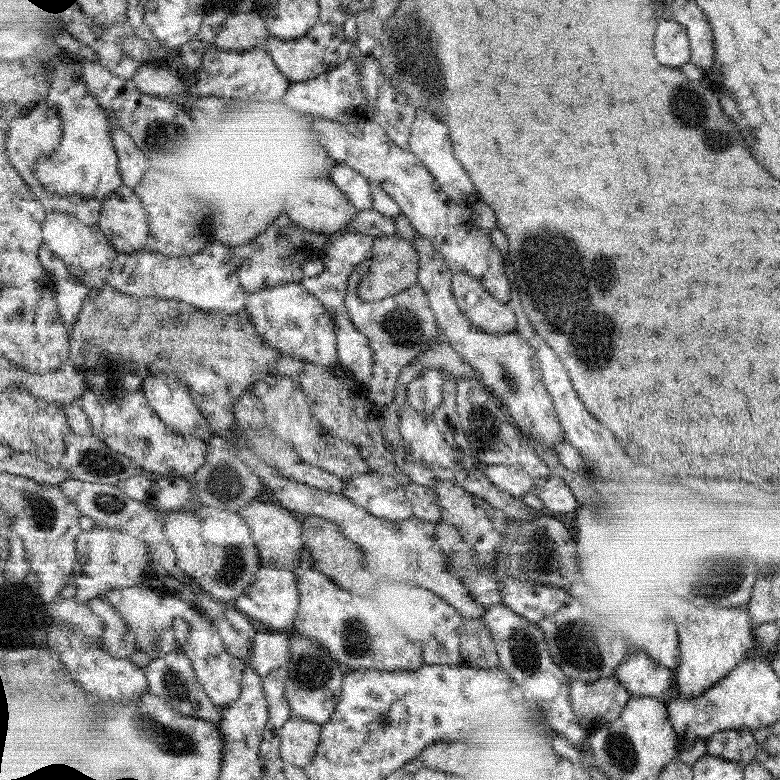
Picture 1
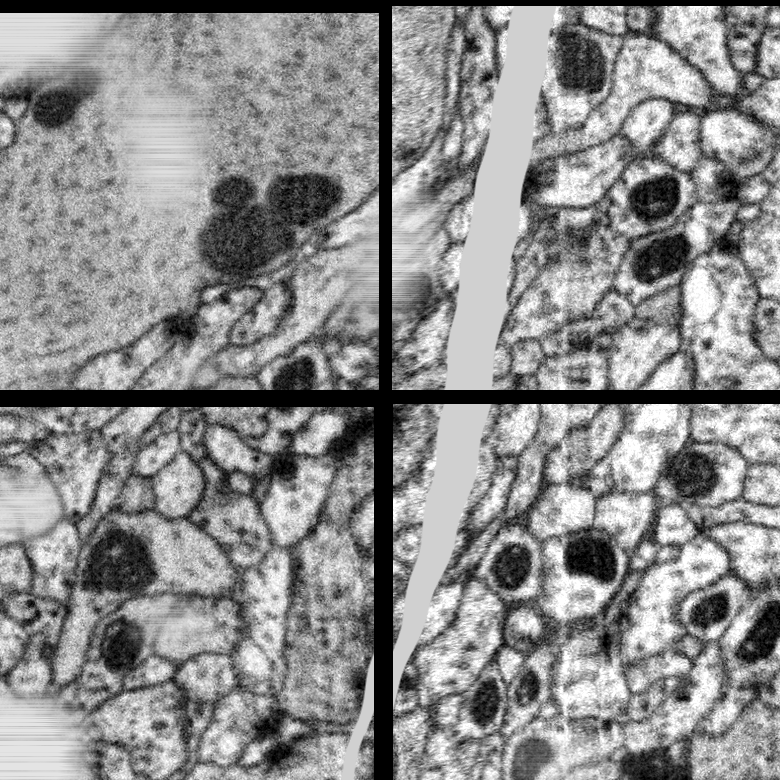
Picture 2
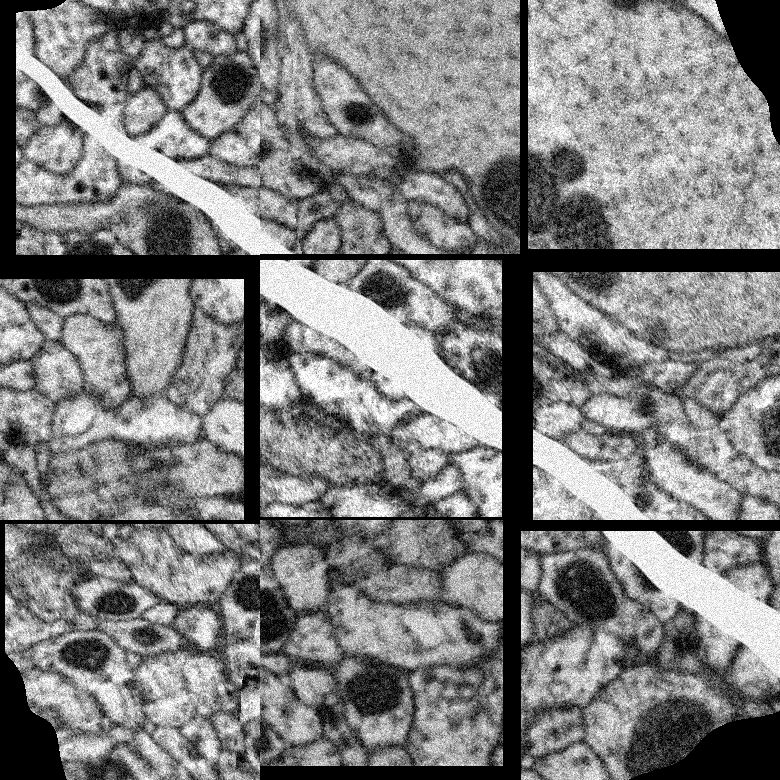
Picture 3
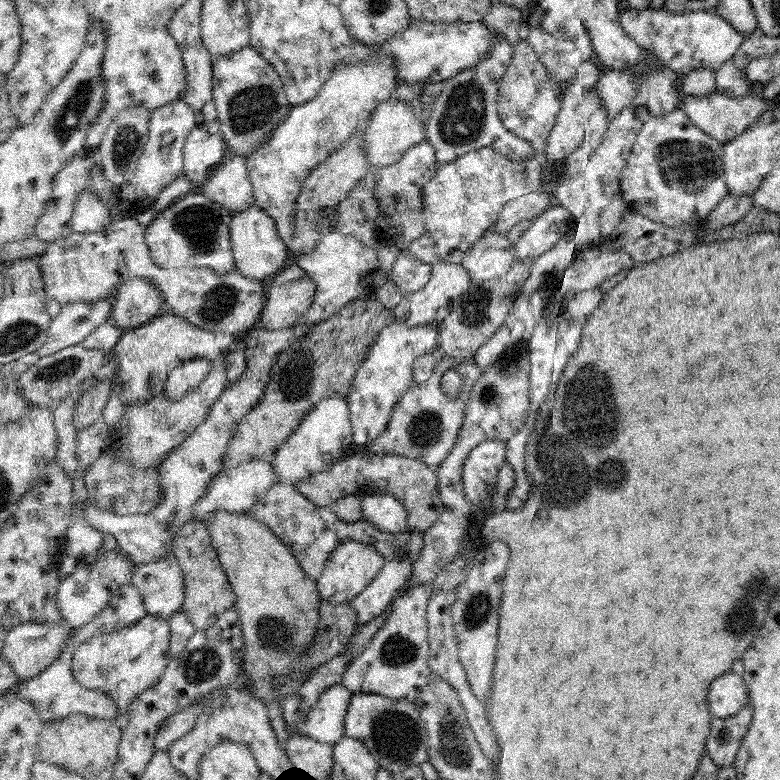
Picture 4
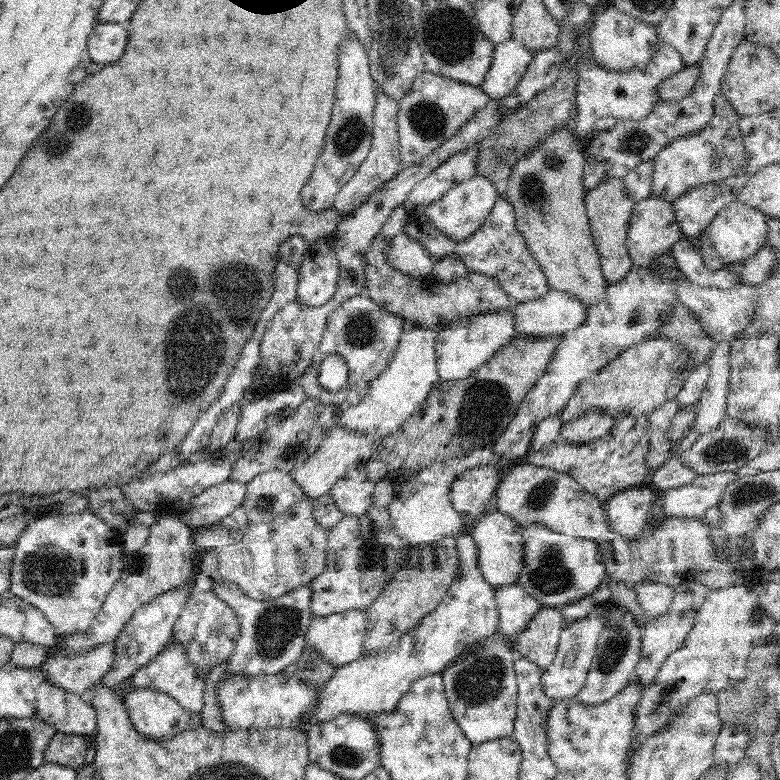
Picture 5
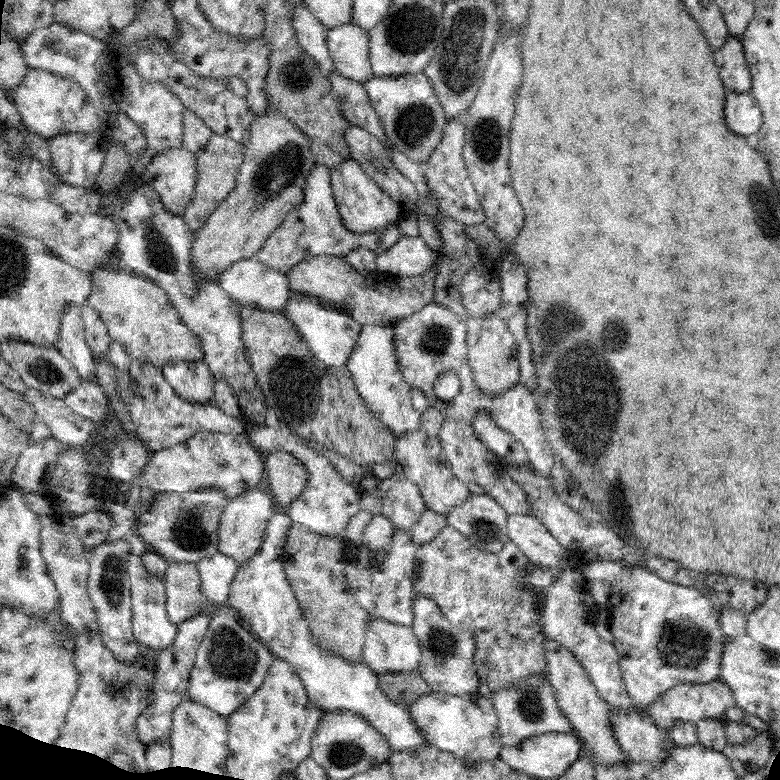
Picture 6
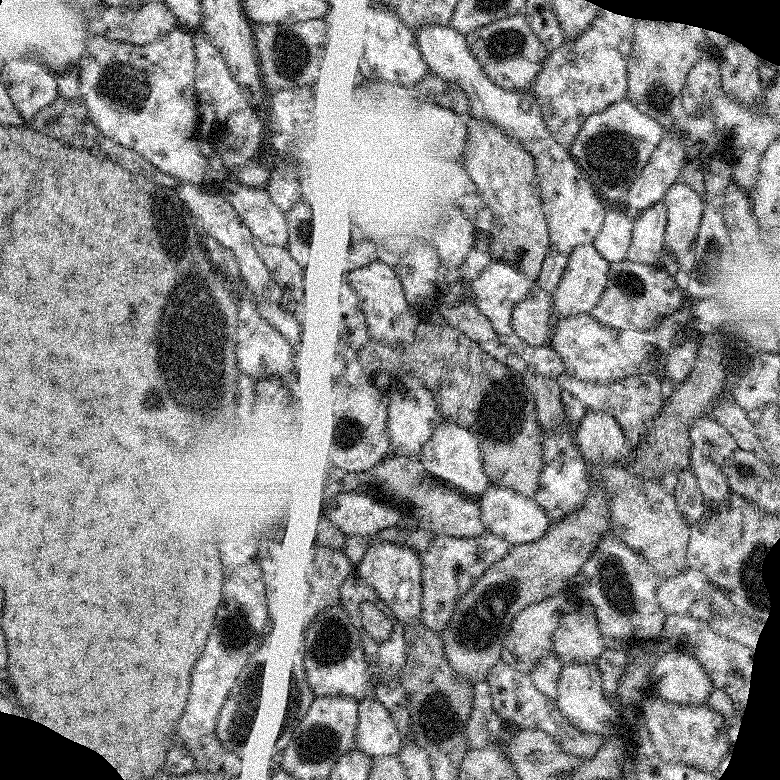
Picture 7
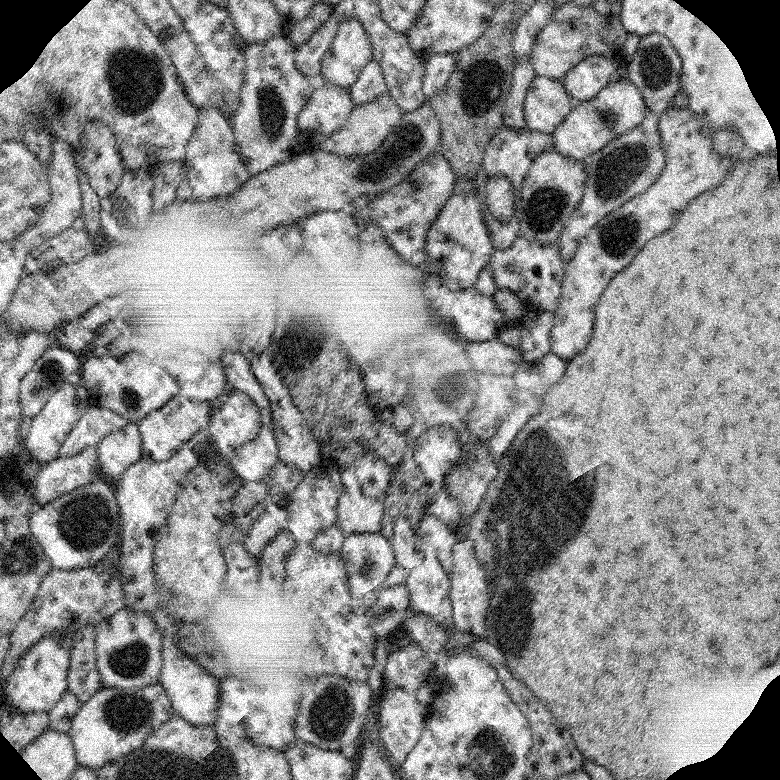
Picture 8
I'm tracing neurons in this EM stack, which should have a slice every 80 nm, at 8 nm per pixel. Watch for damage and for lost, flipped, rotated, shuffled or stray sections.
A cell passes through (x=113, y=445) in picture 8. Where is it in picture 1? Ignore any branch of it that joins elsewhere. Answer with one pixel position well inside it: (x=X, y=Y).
(x=275, y=599)

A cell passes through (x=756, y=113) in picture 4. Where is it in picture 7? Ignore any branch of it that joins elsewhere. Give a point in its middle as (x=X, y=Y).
(x=126, y=24)

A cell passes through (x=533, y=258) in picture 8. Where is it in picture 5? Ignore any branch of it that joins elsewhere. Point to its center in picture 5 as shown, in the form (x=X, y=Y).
(x=381, y=164)

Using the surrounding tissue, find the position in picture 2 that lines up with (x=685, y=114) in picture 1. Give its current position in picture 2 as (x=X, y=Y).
(x=61, y=113)

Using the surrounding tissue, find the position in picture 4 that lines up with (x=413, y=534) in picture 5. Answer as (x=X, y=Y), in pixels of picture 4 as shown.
(x=341, y=239)

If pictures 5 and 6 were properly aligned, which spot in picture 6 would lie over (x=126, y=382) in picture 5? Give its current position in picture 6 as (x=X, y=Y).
(x=648, y=441)

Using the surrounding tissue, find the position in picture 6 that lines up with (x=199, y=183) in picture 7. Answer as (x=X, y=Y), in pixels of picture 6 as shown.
(x=597, y=561)

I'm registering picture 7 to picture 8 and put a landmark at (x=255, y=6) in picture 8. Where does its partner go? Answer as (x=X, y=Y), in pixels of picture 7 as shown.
(x=691, y=693)

